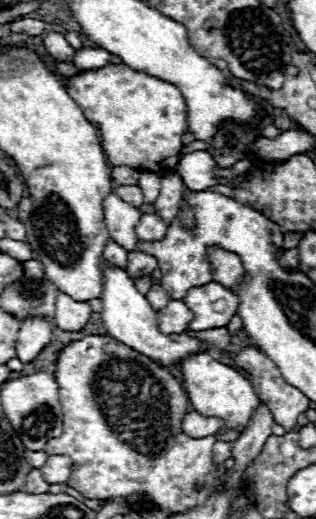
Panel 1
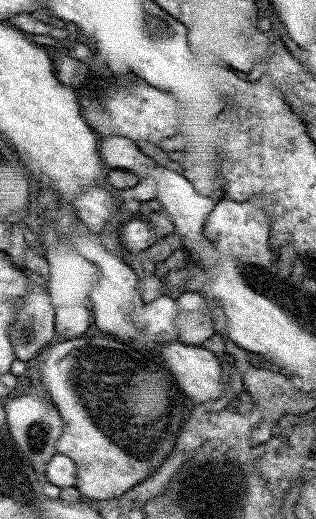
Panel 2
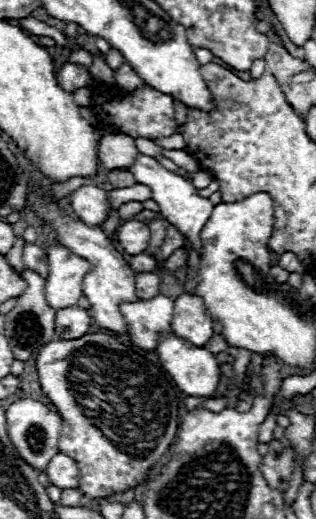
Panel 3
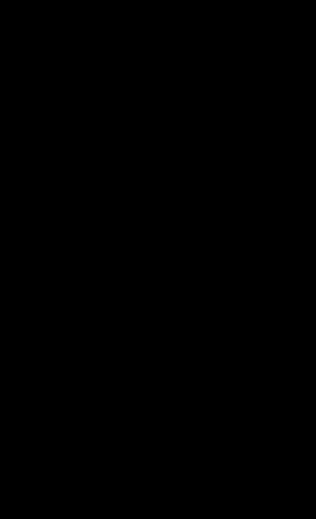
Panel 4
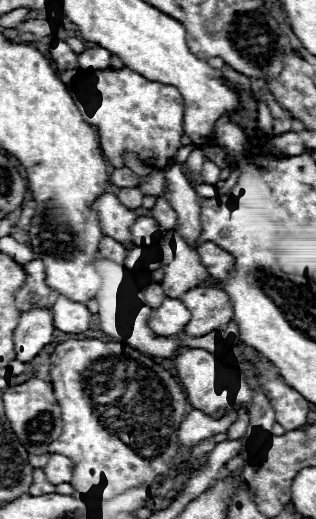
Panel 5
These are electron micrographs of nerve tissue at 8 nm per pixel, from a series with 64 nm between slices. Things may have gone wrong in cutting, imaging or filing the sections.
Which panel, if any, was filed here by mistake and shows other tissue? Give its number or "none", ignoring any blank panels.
none

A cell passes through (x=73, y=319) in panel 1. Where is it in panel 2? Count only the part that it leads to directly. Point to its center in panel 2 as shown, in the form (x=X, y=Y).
(x=72, y=321)

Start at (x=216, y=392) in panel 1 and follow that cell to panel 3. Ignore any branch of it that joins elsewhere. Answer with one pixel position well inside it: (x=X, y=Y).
(x=193, y=369)

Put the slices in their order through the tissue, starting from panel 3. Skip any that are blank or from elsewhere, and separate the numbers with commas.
3, 2, 5, 1

